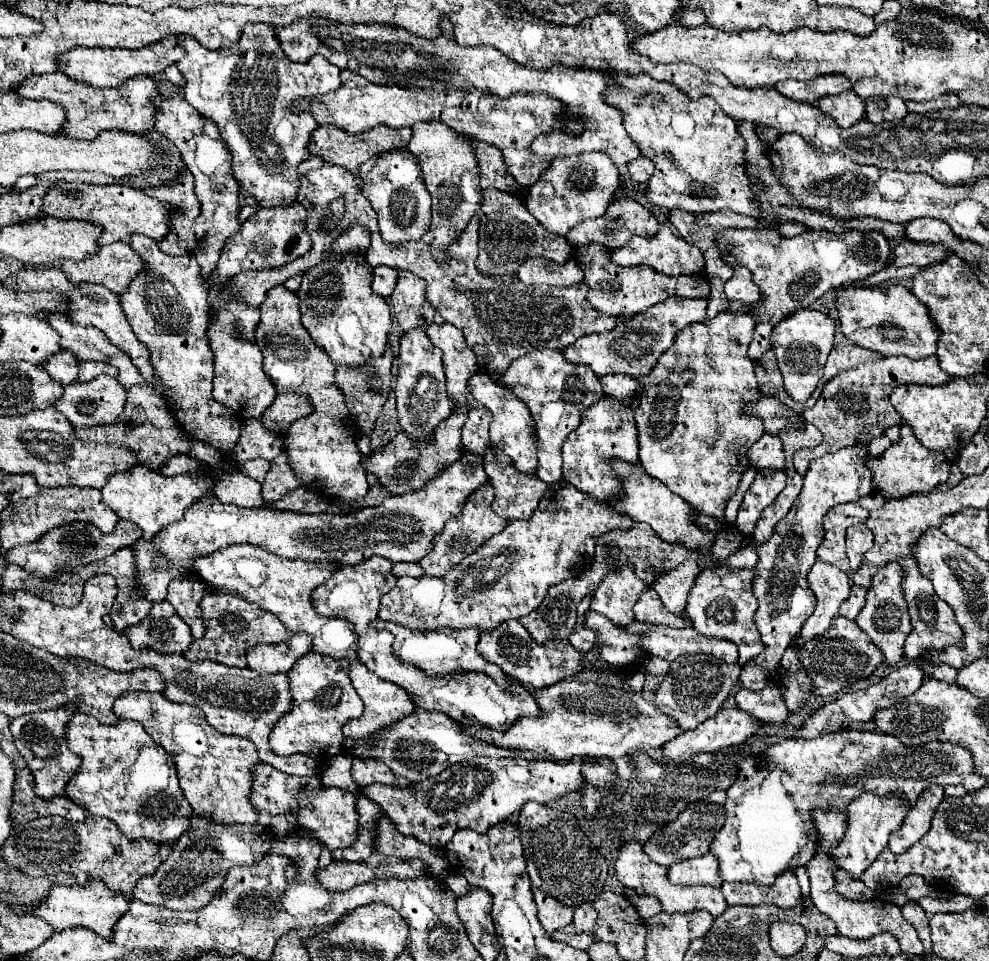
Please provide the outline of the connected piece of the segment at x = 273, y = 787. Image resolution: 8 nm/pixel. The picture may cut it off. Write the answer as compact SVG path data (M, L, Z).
M259 762L253 768L253 794L251 804L259 810L259 822L269 826L269 820L281 812L295 812L297 826L303 830L313 832L317 840L321 840L329 850L347 848L355 842L357 836L357 810L355 810L357 796L341 790L341 788L321 788L319 778L299 778L289 776L273 766Z

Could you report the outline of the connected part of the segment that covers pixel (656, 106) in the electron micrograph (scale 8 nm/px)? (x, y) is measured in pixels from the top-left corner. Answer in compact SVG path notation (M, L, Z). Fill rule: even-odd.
M605 72L611 76L615 86L603 94L607 104L619 108L623 114L623 124L631 140L639 146L641 154L655 162L655 172L649 180L647 198L667 210L681 208L685 212L717 212L717 210L733 210L737 214L749 216L753 220L761 218L761 210L757 208L757 194L751 190L751 180L747 176L747 160L745 160L745 140L737 130L737 122L727 116L715 100L709 96L701 96L699 100L691 100L685 92L679 92L673 84L657 82L647 74L623 76L623 72Z

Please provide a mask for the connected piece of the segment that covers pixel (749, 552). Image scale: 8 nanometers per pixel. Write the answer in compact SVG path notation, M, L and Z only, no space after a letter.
M747 546L747 548L739 550L737 554L733 554L733 556L725 562L725 566L731 566L731 568L755 568L757 560L759 560L759 554L755 552L755 548Z

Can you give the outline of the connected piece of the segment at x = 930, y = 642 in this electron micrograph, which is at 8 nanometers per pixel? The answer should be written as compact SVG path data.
M903 556L897 560L899 566L903 568L903 594L909 606L909 616L911 616L911 624L913 624L913 632L907 636L905 642L905 658L915 660L921 652L929 652L929 650L939 650L951 644L961 644L963 638L963 630L959 628L959 624L955 622L953 610L947 606L947 602L943 602L939 596L935 596L935 590L931 588L931 582L919 572L915 558Z

